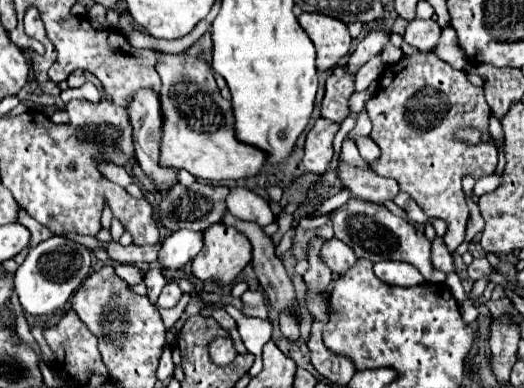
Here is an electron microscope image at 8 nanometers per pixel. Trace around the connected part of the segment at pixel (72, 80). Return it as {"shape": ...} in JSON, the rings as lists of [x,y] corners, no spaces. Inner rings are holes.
{"shape":[[[73,71],[73,73],[67,77],[69,87],[81,87],[81,85],[83,85],[83,83],[87,83],[87,81],[95,83],[95,85],[97,85],[97,89],[101,89],[101,81],[97,81],[89,71]]]}

